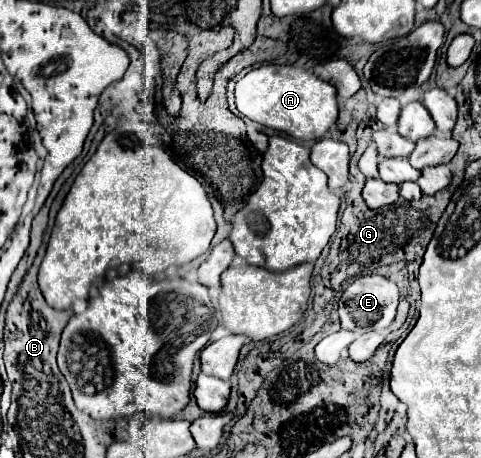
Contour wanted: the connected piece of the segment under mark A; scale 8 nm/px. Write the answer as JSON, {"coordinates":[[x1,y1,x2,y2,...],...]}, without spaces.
{"coordinates":[[266,64,250,70,236,84,236,106,250,120,280,130,296,140,318,140,338,120,336,92,330,82,296,66]]}

